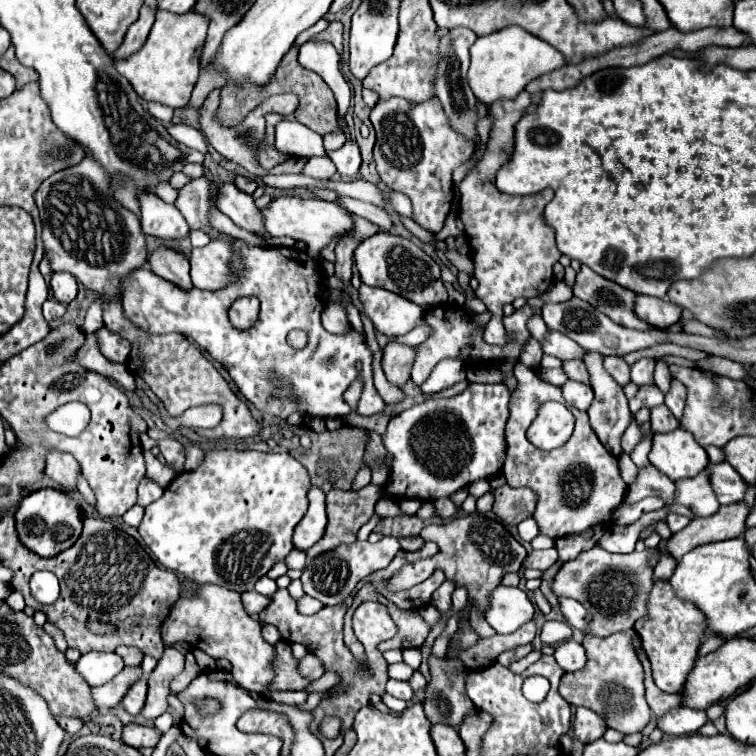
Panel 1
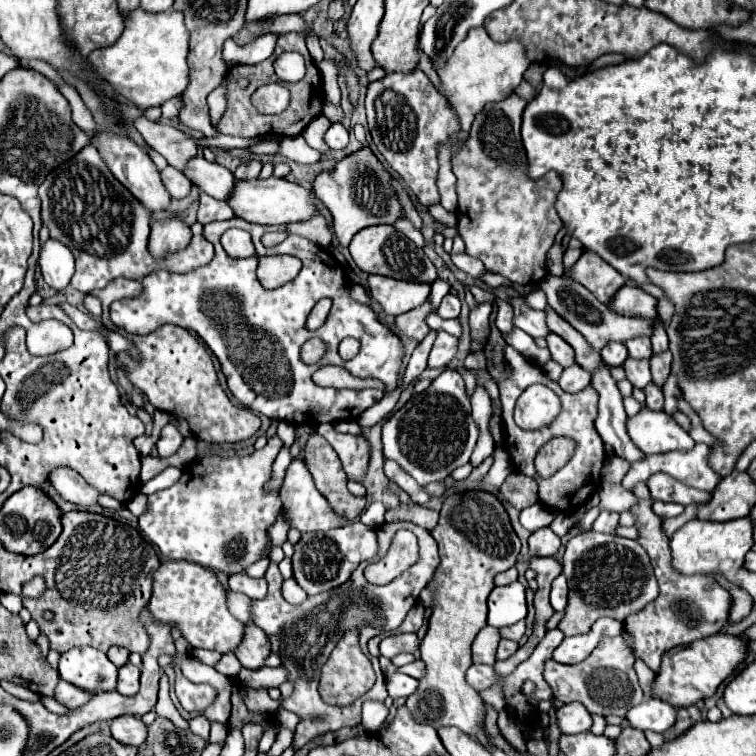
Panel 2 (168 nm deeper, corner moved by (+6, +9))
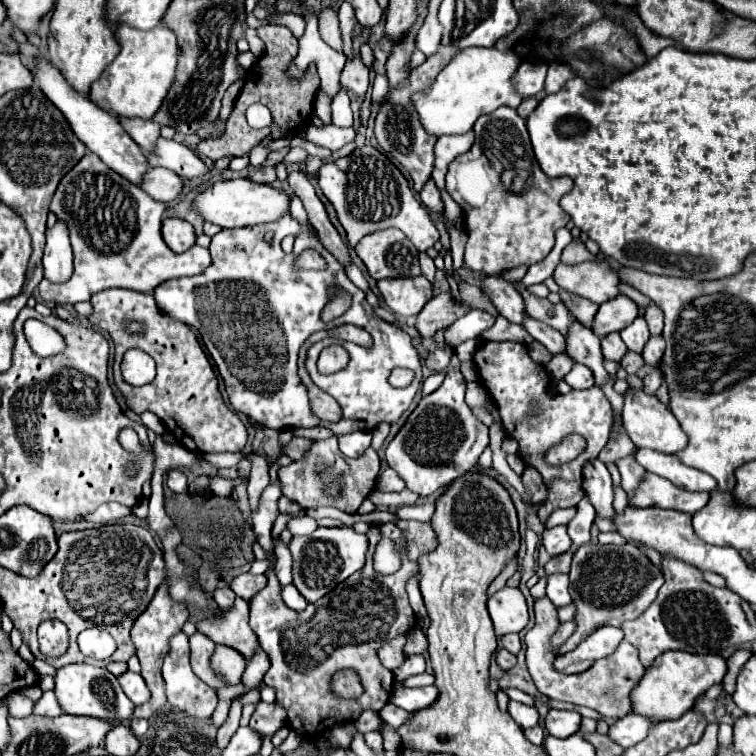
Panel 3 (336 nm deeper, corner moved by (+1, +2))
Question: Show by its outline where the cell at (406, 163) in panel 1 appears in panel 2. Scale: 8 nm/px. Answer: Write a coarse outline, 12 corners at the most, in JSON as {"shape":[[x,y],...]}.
{"shape":[[420,68],[372,82],[372,140],[422,206],[458,114]]}

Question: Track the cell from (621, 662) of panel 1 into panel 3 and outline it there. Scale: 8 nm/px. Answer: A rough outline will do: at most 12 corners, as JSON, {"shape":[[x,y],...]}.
{"shape":[[535,599],[527,667],[549,699],[603,717],[631,713],[629,693],[645,671],[623,641],[587,671],[553,669],[557,607]]}

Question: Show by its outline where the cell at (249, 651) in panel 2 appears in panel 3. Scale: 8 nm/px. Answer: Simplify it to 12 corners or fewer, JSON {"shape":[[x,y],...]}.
{"shape":[[235,597],[223,615],[203,619],[197,631],[213,643],[253,657],[249,601]]}

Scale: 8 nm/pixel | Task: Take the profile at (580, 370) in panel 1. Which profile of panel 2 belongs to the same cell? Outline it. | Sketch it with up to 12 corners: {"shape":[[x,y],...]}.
{"shape":[[550,334],[548,350],[562,368],[576,364],[572,346]]}

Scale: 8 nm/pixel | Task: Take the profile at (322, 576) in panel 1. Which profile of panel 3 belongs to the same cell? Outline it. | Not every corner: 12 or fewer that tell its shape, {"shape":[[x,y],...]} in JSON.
{"shape":[[351,527],[293,535],[293,585],[319,601],[365,565]]}

